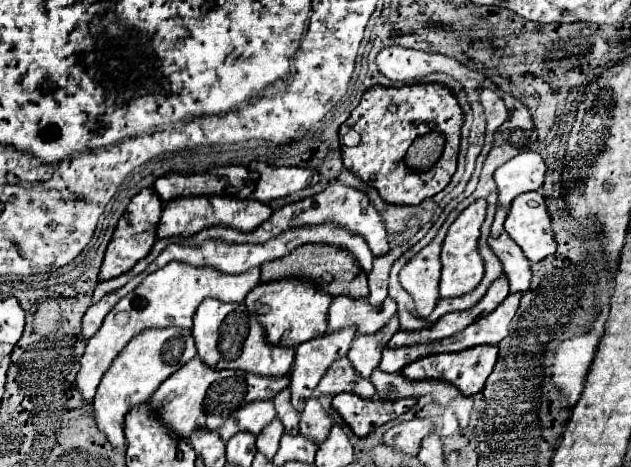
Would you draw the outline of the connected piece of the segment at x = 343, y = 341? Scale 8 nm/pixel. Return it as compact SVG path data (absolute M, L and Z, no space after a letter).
M354 326L352 328L342 328L338 332L326 332L324 336L314 338L314 340L308 340L306 344L300 344L296 348L294 364L292 364L292 370L290 370L290 386L288 386L288 390L290 390L290 402L292 402L292 406L298 412L302 412L306 400L312 398L314 388L318 386L320 378L326 374L326 370L330 368L330 364L348 354L354 336L356 336L356 328Z

